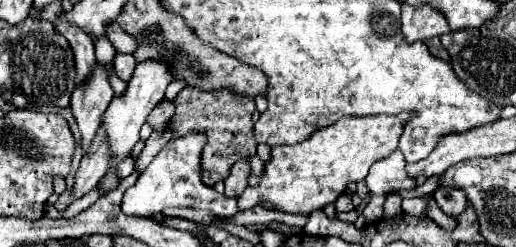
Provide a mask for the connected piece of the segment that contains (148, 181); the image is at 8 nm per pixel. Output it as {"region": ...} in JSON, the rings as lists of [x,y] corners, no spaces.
{"region":[[[188,133],[184,137],[172,139],[162,151],[152,159],[152,163],[140,173],[138,181],[126,189],[120,209],[136,217],[154,217],[168,207],[194,207],[208,209],[218,217],[234,217],[240,209],[236,199],[220,195],[212,187],[206,187],[200,179],[200,153],[206,143],[204,133]]]}

